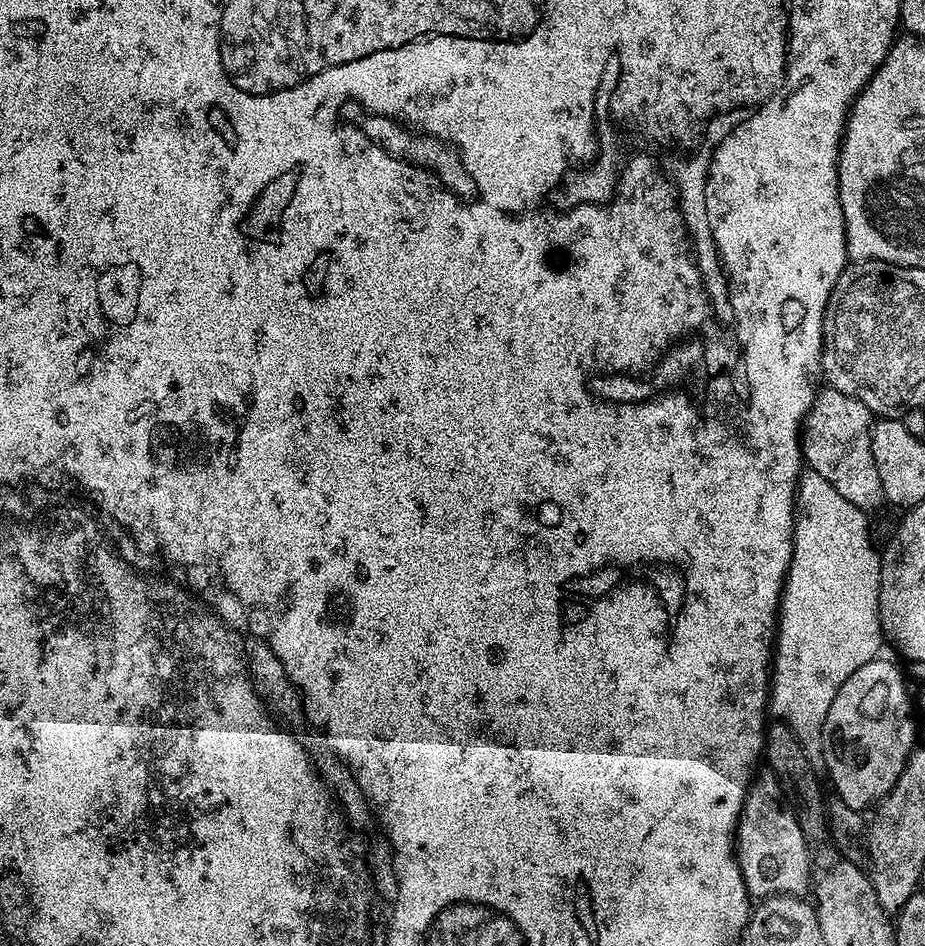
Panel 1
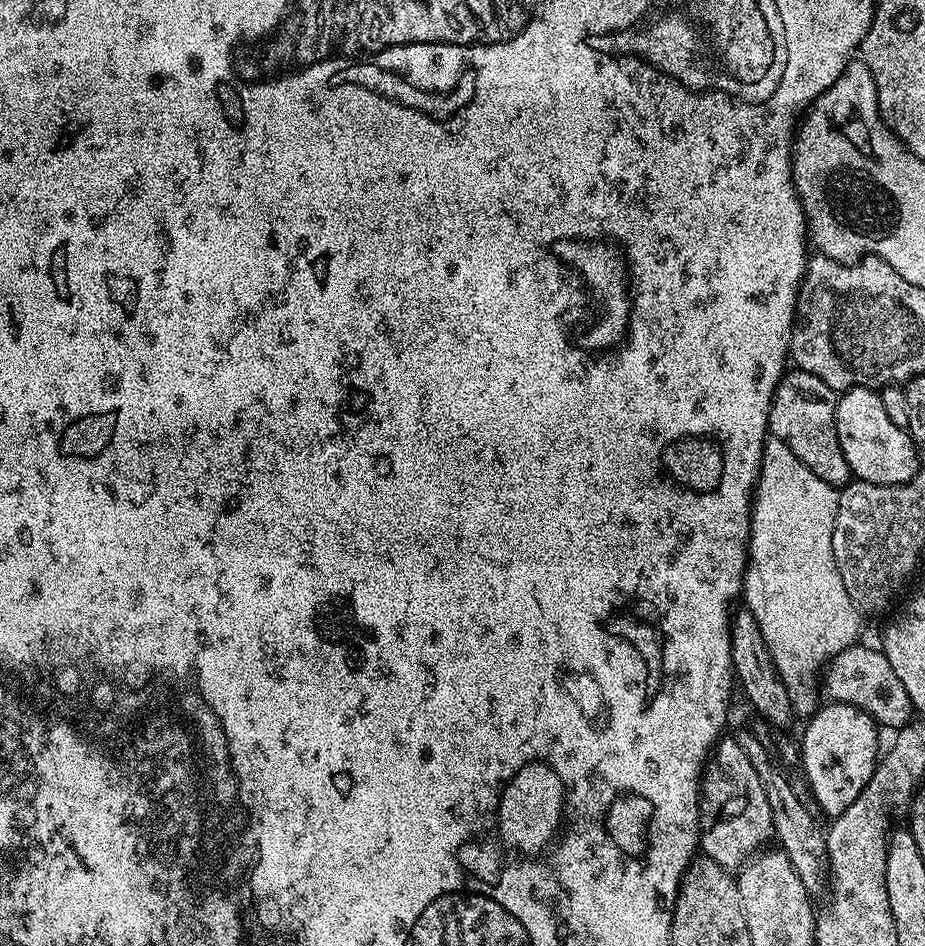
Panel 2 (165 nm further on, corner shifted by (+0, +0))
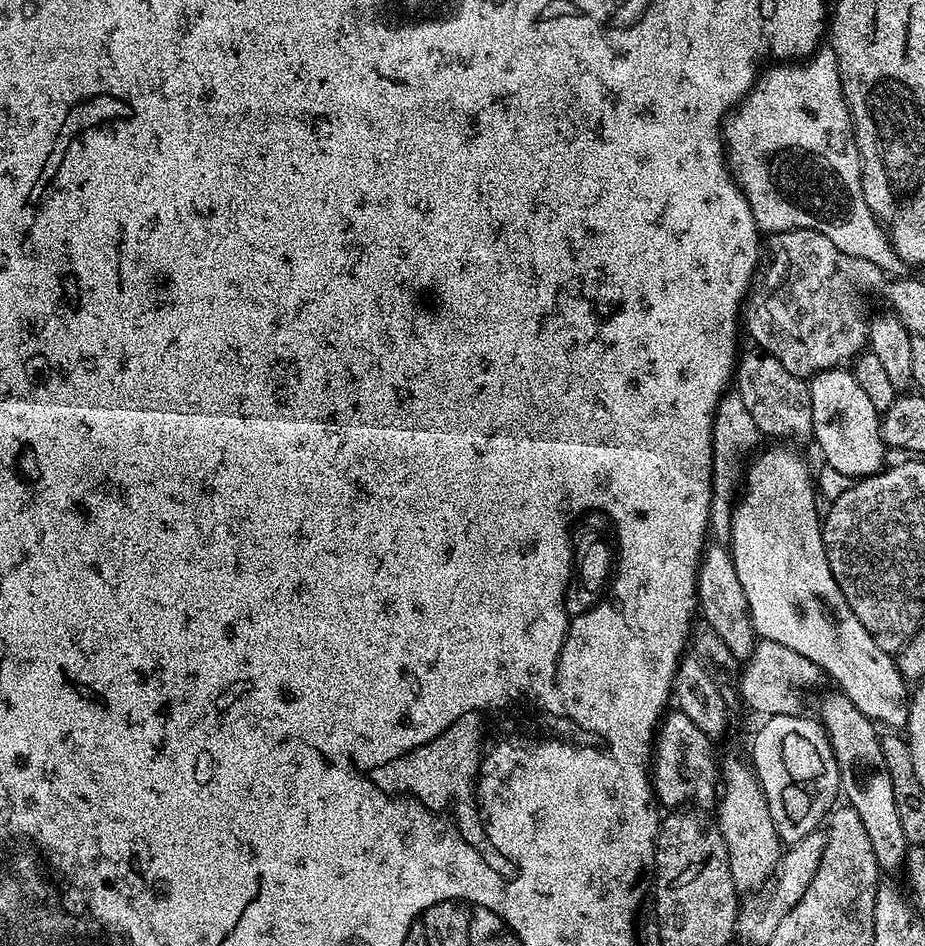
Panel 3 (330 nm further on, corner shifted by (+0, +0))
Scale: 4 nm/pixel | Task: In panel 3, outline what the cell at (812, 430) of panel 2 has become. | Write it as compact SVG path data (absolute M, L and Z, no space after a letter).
M751 350L739 357L734 373L734 388L739 392L742 403L750 418L754 418L757 433L777 436L780 442L809 439L814 426L814 414L810 406L808 380L790 374L778 358L763 350Z

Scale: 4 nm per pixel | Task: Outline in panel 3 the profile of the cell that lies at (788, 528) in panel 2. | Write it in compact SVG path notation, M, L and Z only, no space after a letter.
M729 390L725 392L720 400L720 405L716 408L716 415L712 418L712 495L713 499L710 506L711 531L715 539L720 542L727 542L730 538L730 522L732 521L733 505L720 500L720 496L728 496L732 492L732 487L739 485L742 480L742 464L740 468L740 455L747 448L757 447L756 439L758 433L754 426L754 418L746 410L746 405L742 403L739 392Z

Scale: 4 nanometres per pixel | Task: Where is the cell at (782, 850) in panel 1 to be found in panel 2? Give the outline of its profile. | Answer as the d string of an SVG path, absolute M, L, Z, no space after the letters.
M725 735L716 741L714 754L708 762L700 781L700 847L699 851L718 866L729 870L739 870L753 854L761 851L768 839L774 836L770 801L763 790L762 780L754 770L749 755L746 754L735 735Z

